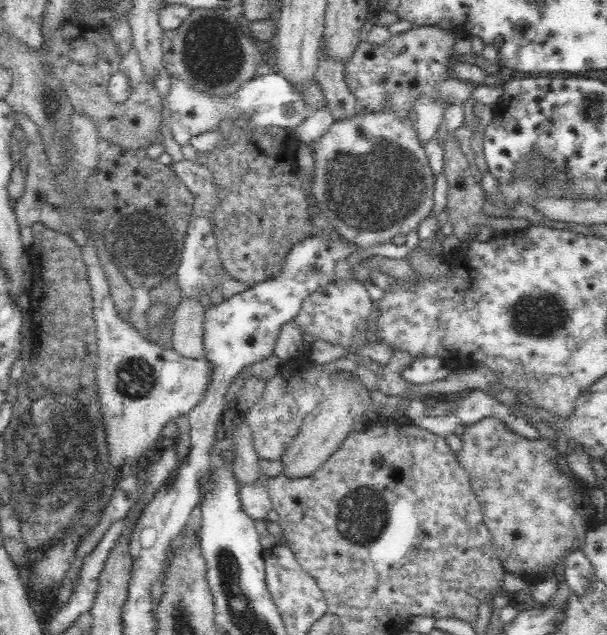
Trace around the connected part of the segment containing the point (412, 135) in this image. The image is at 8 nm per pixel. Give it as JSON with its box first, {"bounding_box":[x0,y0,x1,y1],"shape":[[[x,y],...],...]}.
{"bounding_box":[311,106,435,248],"shape":[[[392,106],[378,110],[378,113],[362,108],[357,111],[350,118],[336,121],[320,136],[320,143],[314,143],[314,151],[311,150],[315,162],[312,194],[327,222],[347,243],[368,248],[391,239],[404,241],[408,233],[417,230],[420,222],[430,215],[433,206],[435,176],[425,147],[416,132],[413,115],[399,117]]]}

